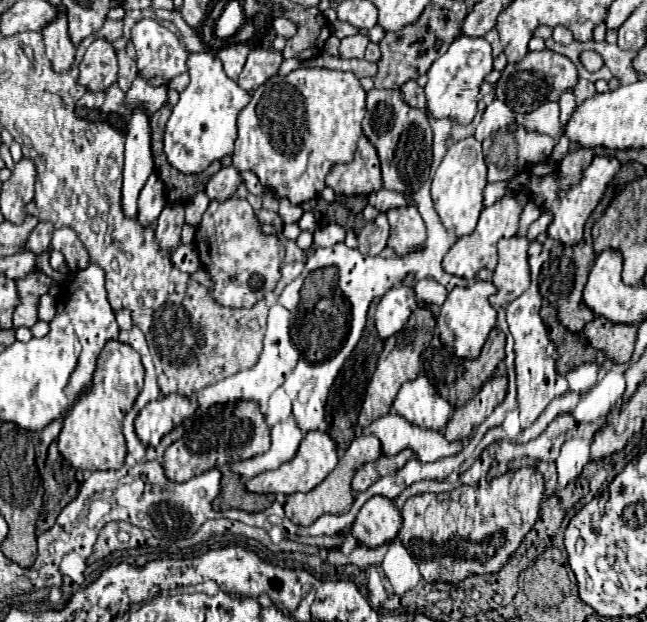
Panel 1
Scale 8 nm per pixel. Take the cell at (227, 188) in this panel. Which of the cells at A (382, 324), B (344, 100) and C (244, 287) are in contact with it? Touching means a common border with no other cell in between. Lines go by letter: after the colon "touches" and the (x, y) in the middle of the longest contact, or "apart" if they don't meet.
A: apart
B: touches (236, 168)
C: touches (223, 201)

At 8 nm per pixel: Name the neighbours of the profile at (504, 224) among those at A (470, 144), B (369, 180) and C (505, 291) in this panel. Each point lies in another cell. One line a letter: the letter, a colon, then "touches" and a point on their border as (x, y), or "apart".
A: touches (475, 227)
B: apart
C: touches (496, 249)

